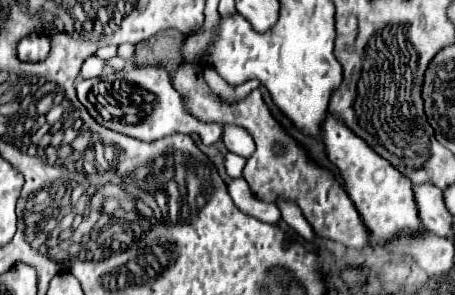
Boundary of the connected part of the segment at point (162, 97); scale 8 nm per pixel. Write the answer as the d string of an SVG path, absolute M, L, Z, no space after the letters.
M135 65L111 77L81 79L77 83L77 97L99 125L141 141L155 141L171 133L197 133L205 145L213 145L223 135L221 125L201 123L185 113L181 97L173 89L171 77L163 65Z

